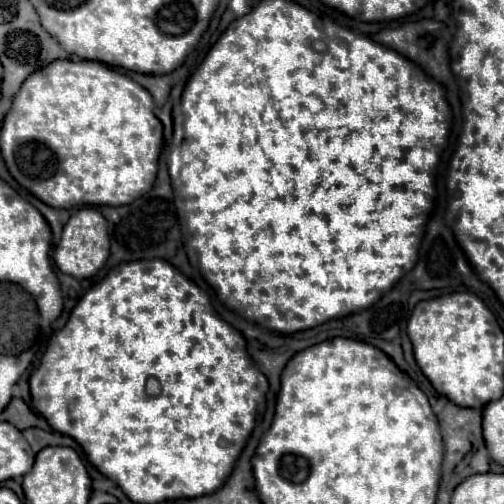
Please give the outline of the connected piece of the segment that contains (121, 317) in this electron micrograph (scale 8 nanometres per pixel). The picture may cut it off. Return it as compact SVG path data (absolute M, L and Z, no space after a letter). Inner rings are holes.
M162 259L120 263L118 269L112 269L102 281L94 284L72 309L66 325L50 339L40 366L30 377L31 404L34 405L34 409L44 415L44 419L50 423L52 429L70 435L74 441L78 441L84 453L88 455L88 461L96 465L102 475L118 483L120 489L134 503L162 503L162 501L182 499L182 497L192 499L200 495L210 495L216 489L220 489L228 479L228 475L232 473L232 467L238 455L242 453L256 421L266 411L266 391L268 391L268 381L252 365L242 333L238 333L230 323L226 323L216 315L208 295L202 289L198 289L174 265ZM148 377L158 379L158 383L162 385L160 397L150 397L146 393Z

